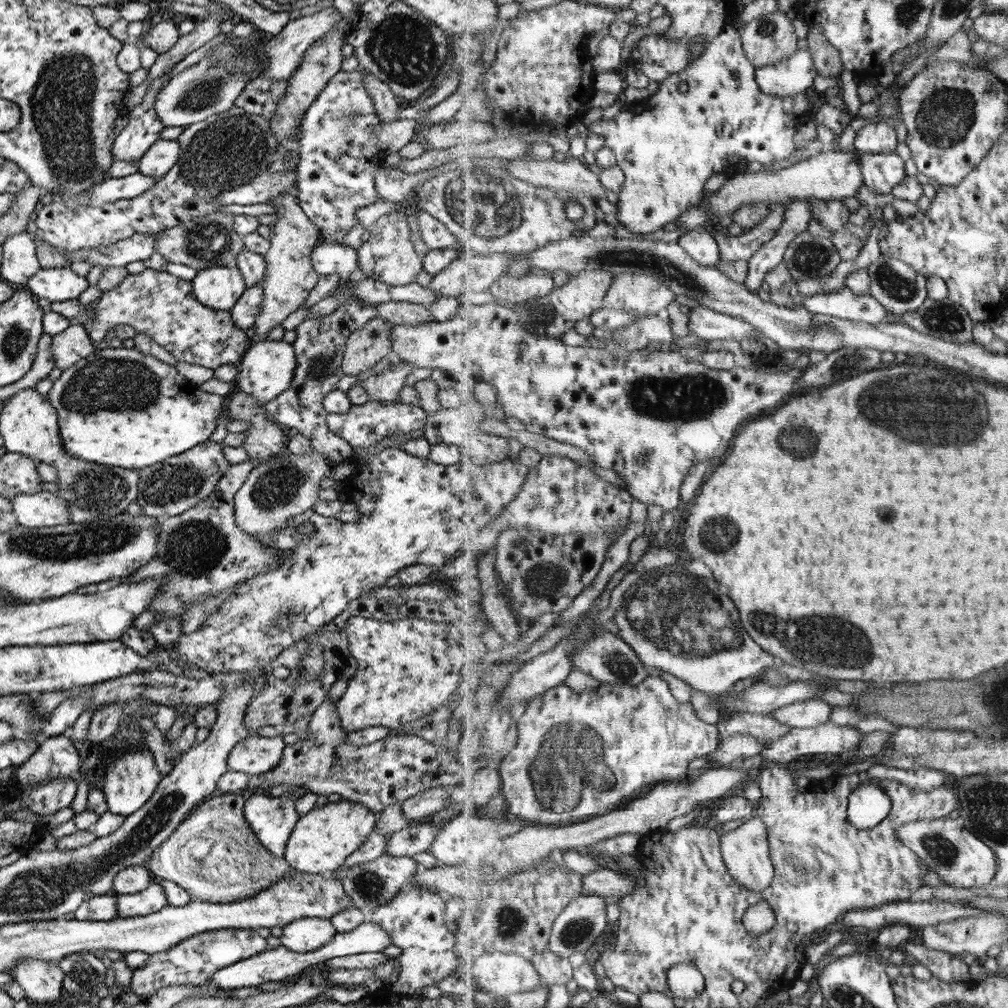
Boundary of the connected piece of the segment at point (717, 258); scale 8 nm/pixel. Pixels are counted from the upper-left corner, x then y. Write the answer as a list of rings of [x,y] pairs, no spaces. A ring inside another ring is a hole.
[[[709,227],[687,230],[678,242],[702,266],[716,267],[722,260],[720,246]]]

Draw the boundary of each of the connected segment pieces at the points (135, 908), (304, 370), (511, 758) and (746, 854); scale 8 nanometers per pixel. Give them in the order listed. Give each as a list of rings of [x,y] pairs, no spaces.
[[[156,879],[137,894],[115,893],[116,916],[121,918],[145,916],[167,905],[164,897],[163,889],[156,884]]]
[[[347,303],[340,309],[333,309],[319,320],[318,318],[304,319],[294,328],[296,338],[291,345],[295,353],[295,368],[291,382],[287,389],[262,406],[265,414],[273,422],[279,423],[287,430],[296,428],[298,433],[310,442],[311,447],[324,454],[333,464],[348,460],[352,448],[326,427],[326,413],[321,402],[328,392],[337,388],[337,382],[344,375],[341,368],[342,352],[348,334],[362,327],[375,316],[373,306]]]
[[[648,677],[646,682],[639,686],[603,683],[595,691],[585,693],[579,693],[565,684],[556,686],[527,703],[523,715],[518,720],[518,730],[519,744],[511,750],[511,754],[506,756],[503,760],[503,766],[500,768],[503,782],[502,798],[504,798],[508,811],[517,815],[522,822],[531,822],[531,824],[569,826],[602,817],[610,811],[621,809],[621,802],[634,801],[645,796],[650,789],[659,783],[681,781],[685,772],[689,770],[689,764],[695,758],[707,757],[721,746],[718,725],[713,725],[699,718],[692,703],[683,704],[679,702],[673,691],[669,690],[669,684],[663,678],[658,677]]]
[[[753,816],[741,826],[722,835],[722,853],[735,881],[749,891],[763,893],[774,882],[774,861],[770,853],[770,837],[766,823],[761,816]]]

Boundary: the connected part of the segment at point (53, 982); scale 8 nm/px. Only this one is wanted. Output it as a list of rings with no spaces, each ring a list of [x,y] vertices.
[[[23,959],[7,973],[24,990],[26,1000],[39,1007],[56,1003],[64,996],[65,974],[56,962]]]

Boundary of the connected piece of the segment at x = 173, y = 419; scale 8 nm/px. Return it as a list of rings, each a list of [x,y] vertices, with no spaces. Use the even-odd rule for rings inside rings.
[[[124,347],[97,349],[85,358],[80,358],[74,362],[69,368],[64,368],[60,376],[52,382],[51,388],[46,392],[46,399],[51,407],[57,413],[58,435],[62,444],[62,448],[67,454],[83,460],[85,462],[93,462],[97,464],[105,464],[109,467],[119,467],[127,470],[144,469],[151,466],[154,462],[161,463],[164,458],[169,458],[193,448],[200,442],[206,441],[215,428],[215,418],[219,416],[226,406],[225,397],[209,394],[199,391],[195,384],[187,381],[182,375],[177,373],[177,369],[173,365],[160,363],[157,359],[141,354],[137,349]]]

